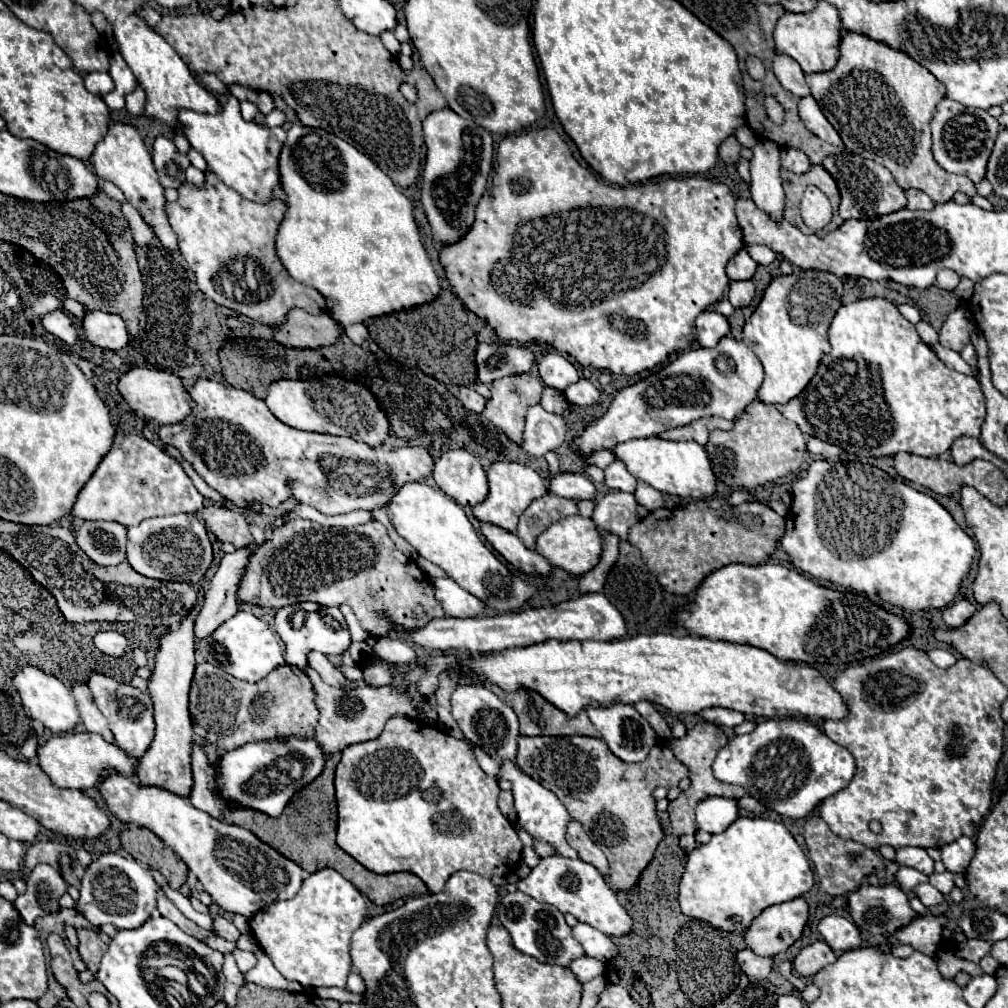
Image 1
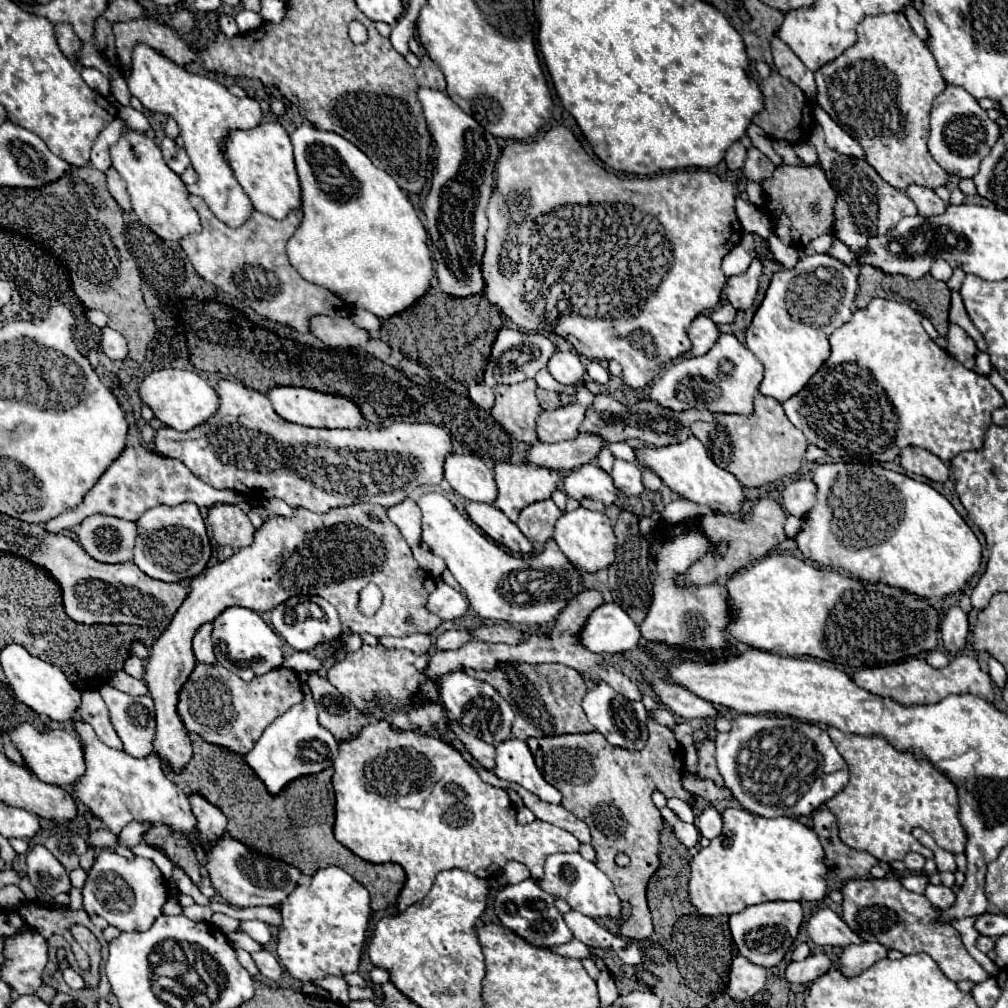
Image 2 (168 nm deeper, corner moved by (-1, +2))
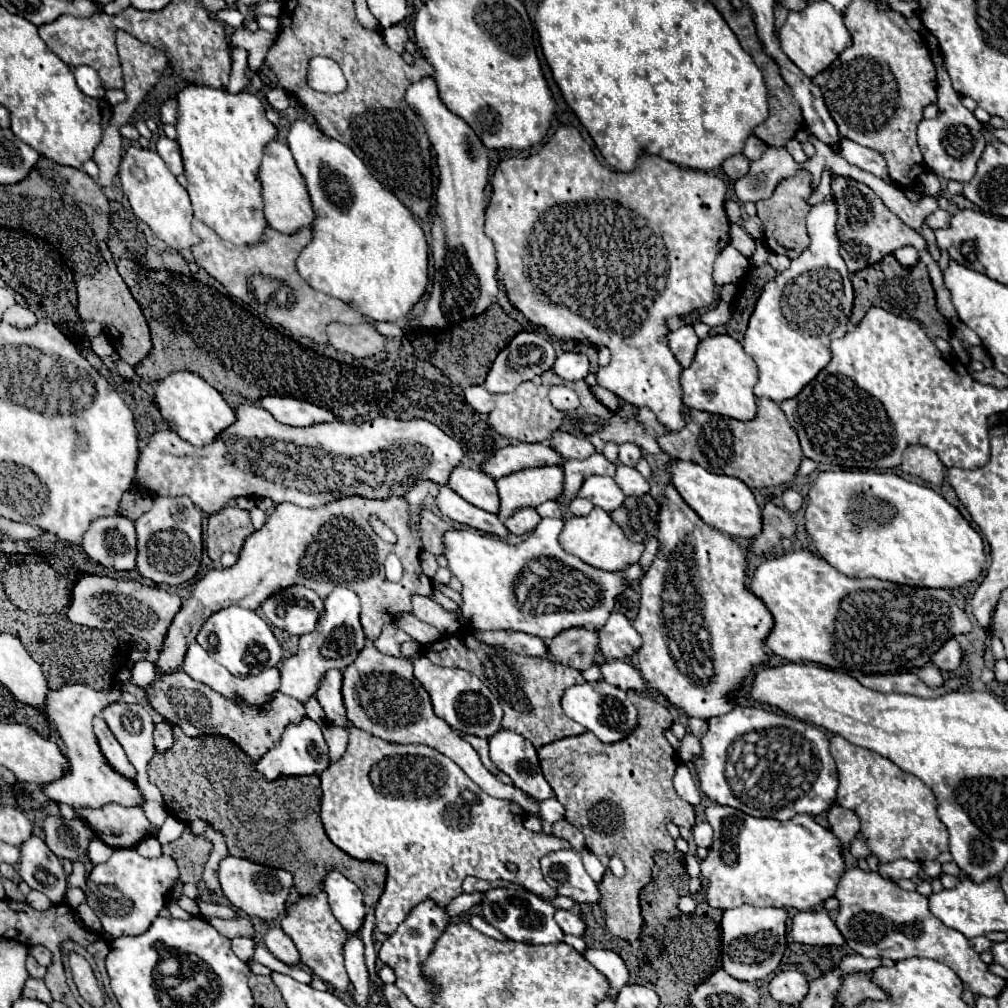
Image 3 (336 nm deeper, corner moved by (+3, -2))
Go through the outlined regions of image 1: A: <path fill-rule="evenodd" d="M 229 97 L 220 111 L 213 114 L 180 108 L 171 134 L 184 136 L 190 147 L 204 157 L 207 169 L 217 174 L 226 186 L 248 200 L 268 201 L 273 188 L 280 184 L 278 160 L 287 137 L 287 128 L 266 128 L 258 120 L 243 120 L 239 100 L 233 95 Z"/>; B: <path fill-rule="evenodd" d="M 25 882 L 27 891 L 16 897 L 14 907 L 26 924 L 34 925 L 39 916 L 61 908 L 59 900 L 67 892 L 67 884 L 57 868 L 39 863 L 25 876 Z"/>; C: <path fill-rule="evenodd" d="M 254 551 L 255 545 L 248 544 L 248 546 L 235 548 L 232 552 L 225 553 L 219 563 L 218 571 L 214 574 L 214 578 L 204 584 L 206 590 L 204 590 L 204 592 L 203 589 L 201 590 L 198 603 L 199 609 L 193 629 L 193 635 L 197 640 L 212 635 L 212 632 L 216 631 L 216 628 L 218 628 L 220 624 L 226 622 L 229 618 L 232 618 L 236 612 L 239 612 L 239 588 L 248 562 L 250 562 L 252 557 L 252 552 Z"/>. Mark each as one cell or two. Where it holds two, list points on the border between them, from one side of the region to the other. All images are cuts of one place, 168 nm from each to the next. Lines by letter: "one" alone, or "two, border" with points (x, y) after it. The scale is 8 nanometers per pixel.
A: one
B: one
C: one

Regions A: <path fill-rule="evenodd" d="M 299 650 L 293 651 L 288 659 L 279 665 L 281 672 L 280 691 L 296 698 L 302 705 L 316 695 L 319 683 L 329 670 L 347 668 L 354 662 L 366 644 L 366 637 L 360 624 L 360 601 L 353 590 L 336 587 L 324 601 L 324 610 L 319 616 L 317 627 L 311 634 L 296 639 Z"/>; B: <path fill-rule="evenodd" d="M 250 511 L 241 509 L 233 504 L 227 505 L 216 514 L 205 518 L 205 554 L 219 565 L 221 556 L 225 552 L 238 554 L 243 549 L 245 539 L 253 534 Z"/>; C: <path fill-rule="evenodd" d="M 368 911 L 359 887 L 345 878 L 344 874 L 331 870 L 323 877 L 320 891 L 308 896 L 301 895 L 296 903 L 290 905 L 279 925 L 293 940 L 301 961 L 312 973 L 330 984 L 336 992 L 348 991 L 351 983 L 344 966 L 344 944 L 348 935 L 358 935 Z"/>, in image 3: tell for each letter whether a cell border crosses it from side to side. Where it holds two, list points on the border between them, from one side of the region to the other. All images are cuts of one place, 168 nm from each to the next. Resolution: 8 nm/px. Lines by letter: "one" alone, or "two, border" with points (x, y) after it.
A: one
B: one
C: two, border (320, 891), (326, 895), (330, 912), (347, 935)

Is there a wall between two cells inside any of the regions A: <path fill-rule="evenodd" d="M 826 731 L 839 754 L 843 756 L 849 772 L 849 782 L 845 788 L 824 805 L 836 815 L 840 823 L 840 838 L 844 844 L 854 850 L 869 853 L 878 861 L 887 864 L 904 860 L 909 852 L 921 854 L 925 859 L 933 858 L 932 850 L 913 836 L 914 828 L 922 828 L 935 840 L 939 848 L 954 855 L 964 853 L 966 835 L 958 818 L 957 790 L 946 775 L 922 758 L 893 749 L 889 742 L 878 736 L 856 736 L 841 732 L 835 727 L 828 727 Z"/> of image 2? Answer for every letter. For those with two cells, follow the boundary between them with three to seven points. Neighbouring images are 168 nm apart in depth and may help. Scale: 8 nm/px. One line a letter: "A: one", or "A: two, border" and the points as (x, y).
A: one

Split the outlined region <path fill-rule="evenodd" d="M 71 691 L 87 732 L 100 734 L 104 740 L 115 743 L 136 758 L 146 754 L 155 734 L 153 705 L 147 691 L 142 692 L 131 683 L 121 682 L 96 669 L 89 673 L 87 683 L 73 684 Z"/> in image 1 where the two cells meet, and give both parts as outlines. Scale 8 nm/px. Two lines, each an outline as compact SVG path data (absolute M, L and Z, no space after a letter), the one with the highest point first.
M96 669L89 673L87 685L96 707L109 722L115 744L136 758L144 756L155 734L153 705L147 691L142 692L131 683L121 682L116 680L116 677L100 673Z
M87 683L73 684L71 691L76 700L81 722L86 727L86 731L100 734L104 740L115 743L112 731L110 731L109 722L102 712L98 710L98 707L96 707Z

